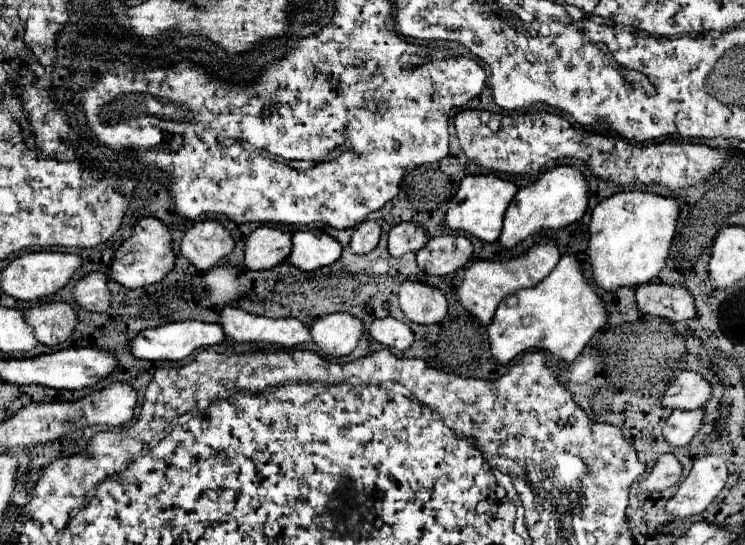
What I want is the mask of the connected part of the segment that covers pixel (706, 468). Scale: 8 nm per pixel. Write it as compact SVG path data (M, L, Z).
M706 455L696 459L688 477L680 483L676 495L668 499L666 513L680 519L700 515L724 489L726 479L726 463L720 457Z

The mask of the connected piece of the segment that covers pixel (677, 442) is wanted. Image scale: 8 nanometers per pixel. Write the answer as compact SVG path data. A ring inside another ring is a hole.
M694 409L694 411L672 411L670 419L666 421L664 427L664 439L674 447L674 449L682 449L686 447L692 437L696 435L696 431L702 425L702 417L704 417L704 409Z

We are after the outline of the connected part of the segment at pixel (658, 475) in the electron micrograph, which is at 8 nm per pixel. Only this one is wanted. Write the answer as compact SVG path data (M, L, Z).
M666 453L658 457L652 473L644 481L638 483L638 489L640 491L662 491L662 489L676 485L680 477L682 477L680 461L672 453Z

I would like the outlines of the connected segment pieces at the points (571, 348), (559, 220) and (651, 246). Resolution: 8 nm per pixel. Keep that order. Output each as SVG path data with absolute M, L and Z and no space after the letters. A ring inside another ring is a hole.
M564 255L538 287L520 289L500 301L496 315L488 325L490 353L498 365L506 365L528 349L548 351L554 359L572 363L606 319L606 307L582 277L580 263L574 257Z
M554 167L542 173L532 185L522 187L504 215L504 229L498 239L502 249L514 249L518 243L532 235L542 235L546 231L558 231L578 221L588 209L588 185L584 175L574 167Z
M622 191L600 201L588 225L588 261L592 265L594 283L606 293L616 293L622 287L648 283L656 277L670 253L678 207L678 199L646 191Z

